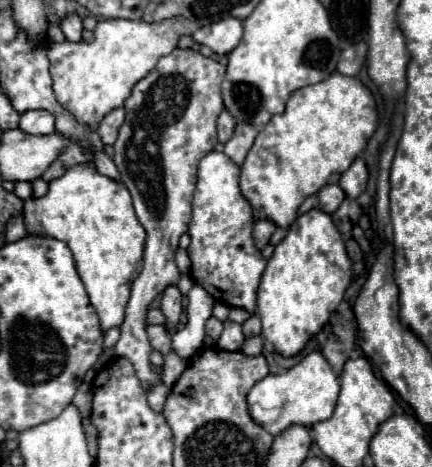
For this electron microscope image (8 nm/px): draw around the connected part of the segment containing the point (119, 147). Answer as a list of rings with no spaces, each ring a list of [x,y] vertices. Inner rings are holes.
[[[175,48],[157,62],[155,70],[133,86],[123,104],[125,122],[113,144],[113,162],[121,174],[121,182],[133,196],[135,214],[147,230],[143,270],[133,282],[131,300],[121,324],[121,336],[113,346],[113,358],[127,358],[135,366],[145,390],[161,382],[159,374],[149,368],[151,344],[145,334],[145,316],[151,300],[167,286],[177,286],[181,276],[175,264],[175,250],[179,246],[179,236],[187,232],[191,220],[191,200],[197,184],[199,160],[217,144],[215,122],[223,110],[223,76],[225,66],[217,60],[205,58],[191,48]]]

